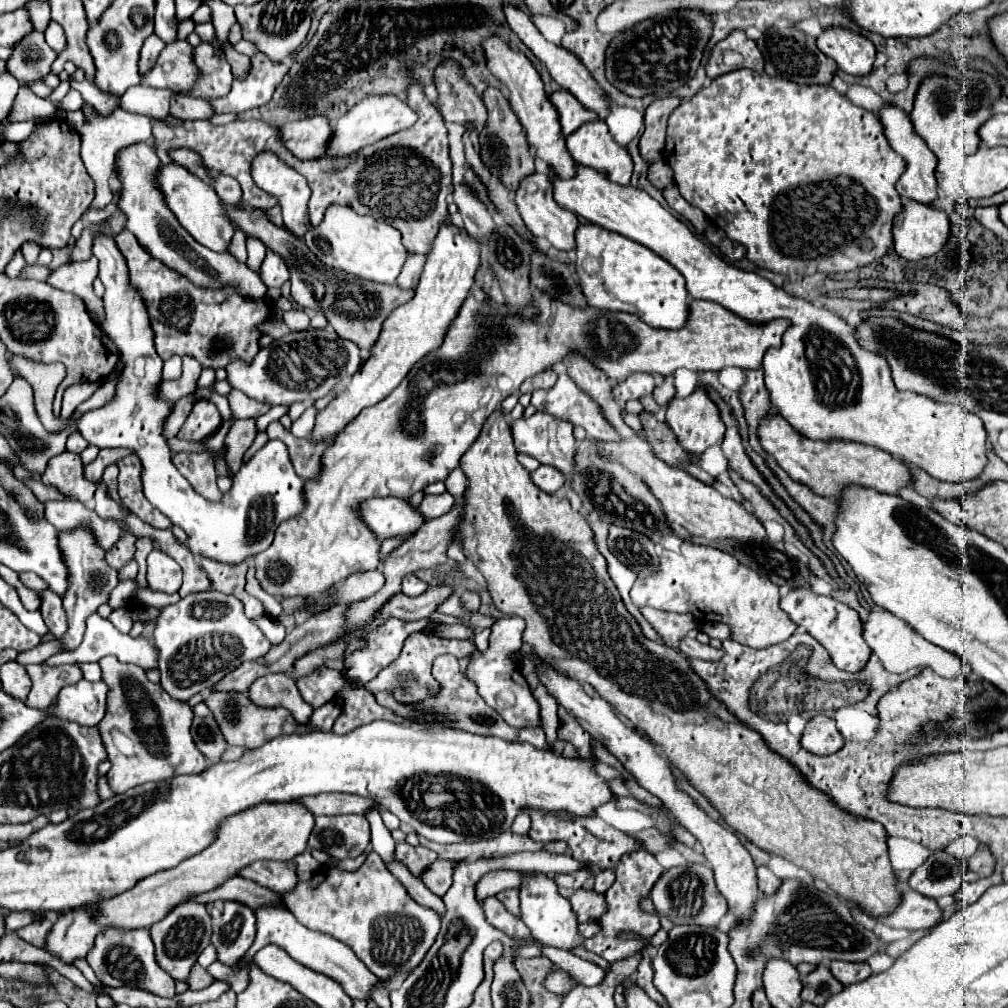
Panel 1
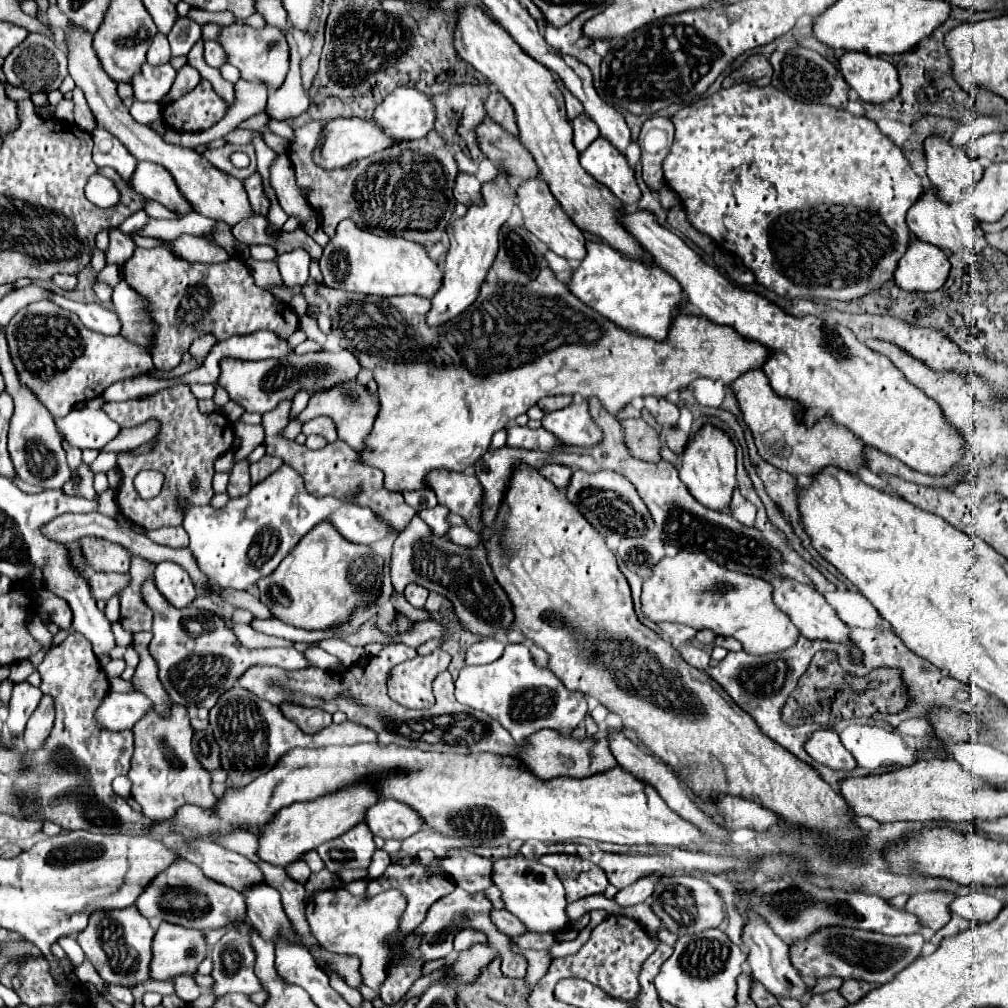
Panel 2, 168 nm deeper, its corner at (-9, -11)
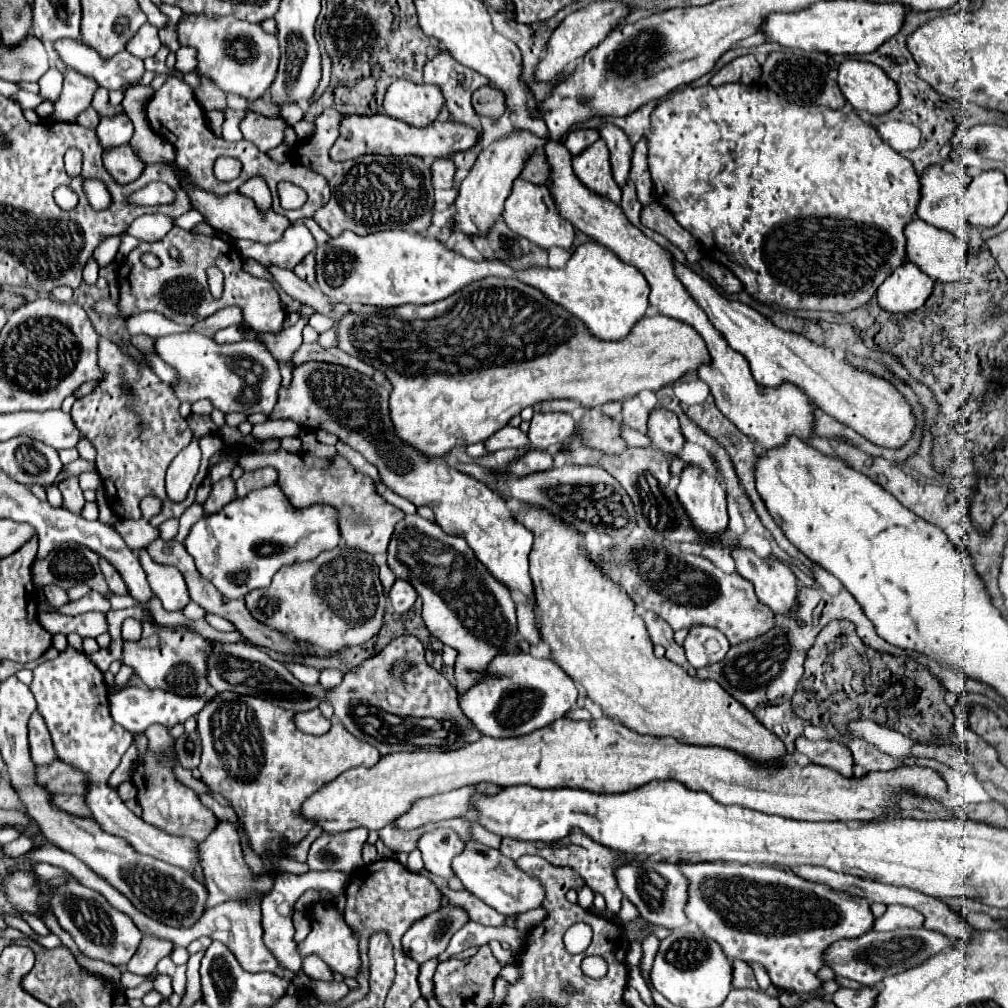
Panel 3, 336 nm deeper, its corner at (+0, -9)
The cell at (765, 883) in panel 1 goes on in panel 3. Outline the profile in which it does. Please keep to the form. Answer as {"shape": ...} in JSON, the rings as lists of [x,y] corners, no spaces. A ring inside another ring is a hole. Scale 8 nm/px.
{"shape":[[[680,861],[676,865],[684,873],[684,877],[688,879],[688,903],[686,903],[686,917],[688,917],[688,921],[696,923],[704,935],[708,935],[710,939],[714,939],[722,947],[722,951],[724,951],[724,955],[728,959],[742,959],[746,963],[760,963],[766,969],[768,977],[772,979],[772,985],[778,987],[778,989],[782,989],[782,991],[797,994],[808,993],[812,997],[818,997],[822,981],[818,979],[816,973],[824,967],[824,951],[832,943],[836,943],[840,939],[852,939],[852,937],[864,935],[870,929],[870,925],[874,923],[874,915],[870,913],[870,905],[868,905],[866,899],[854,897],[854,895],[844,893],[844,891],[836,891],[836,889],[832,889],[832,887],[828,887],[824,883],[806,881],[806,879],[802,879],[802,877],[798,877],[798,875],[794,875],[790,871],[780,871],[780,869],[770,869],[770,867],[748,867],[748,865],[734,865],[734,863],[706,863],[706,861],[700,861],[700,863]]]}

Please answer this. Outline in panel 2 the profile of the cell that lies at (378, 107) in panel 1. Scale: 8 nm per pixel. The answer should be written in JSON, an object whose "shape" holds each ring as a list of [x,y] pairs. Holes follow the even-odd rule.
{"shape":[[[399,87],[375,109],[371,121],[395,141],[423,139],[435,123],[433,103],[411,87]]]}

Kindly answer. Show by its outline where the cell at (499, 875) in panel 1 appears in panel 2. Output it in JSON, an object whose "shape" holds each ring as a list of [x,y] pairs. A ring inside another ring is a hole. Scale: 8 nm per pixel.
{"shape":[[[455,889],[453,893],[445,895],[443,899],[435,901],[431,905],[431,909],[427,911],[427,919],[415,929],[417,935],[423,937],[423,943],[421,943],[421,957],[423,961],[431,961],[431,959],[443,959],[447,957],[451,951],[453,951],[453,935],[457,931],[461,931],[463,927],[471,927],[471,929],[477,929],[481,933],[485,933],[489,937],[489,943],[495,945],[495,949],[499,951],[501,955],[501,971],[507,975],[507,977],[525,977],[525,969],[527,969],[527,961],[521,957],[521,955],[515,955],[511,951],[507,951],[507,937],[503,933],[497,931],[497,927],[491,923],[491,913],[493,909],[493,903],[483,895],[483,893],[465,893],[463,889]]]}

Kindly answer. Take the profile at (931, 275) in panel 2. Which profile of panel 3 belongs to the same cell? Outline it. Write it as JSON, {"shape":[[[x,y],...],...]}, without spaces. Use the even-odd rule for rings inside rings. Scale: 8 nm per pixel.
{"shape":[[[904,263],[902,269],[894,271],[890,279],[886,279],[876,293],[876,301],[880,309],[888,313],[910,313],[920,309],[930,297],[934,281],[918,273],[914,265]]]}

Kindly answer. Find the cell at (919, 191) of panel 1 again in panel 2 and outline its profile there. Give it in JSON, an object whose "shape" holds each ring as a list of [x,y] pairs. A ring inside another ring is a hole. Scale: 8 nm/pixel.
{"shape":[[[929,185],[907,213],[907,225],[911,233],[927,243],[935,243],[947,253],[961,249],[961,239],[953,223],[949,203],[941,201],[935,189]]]}

